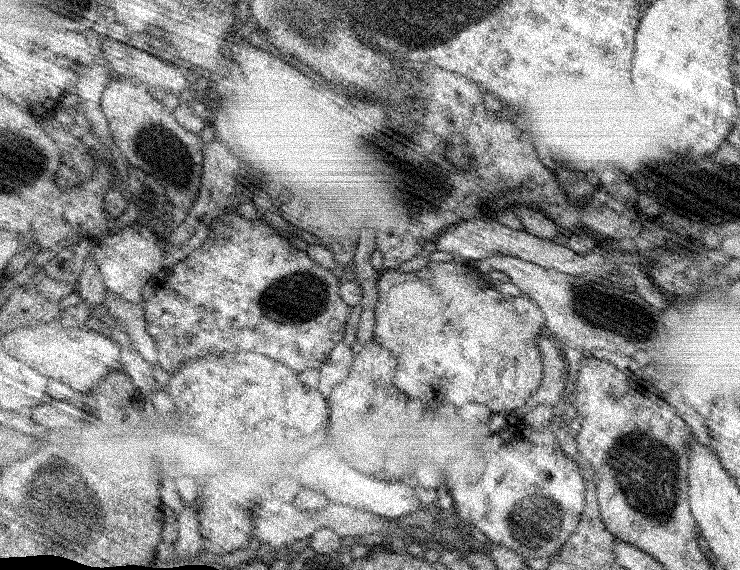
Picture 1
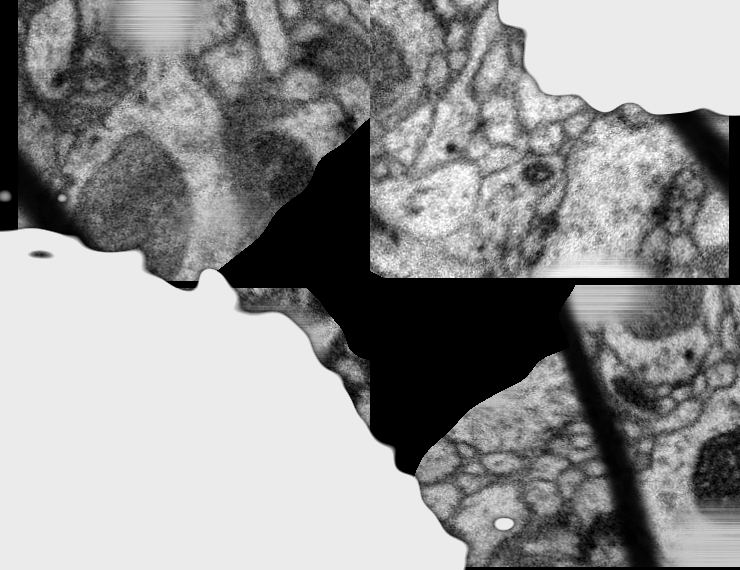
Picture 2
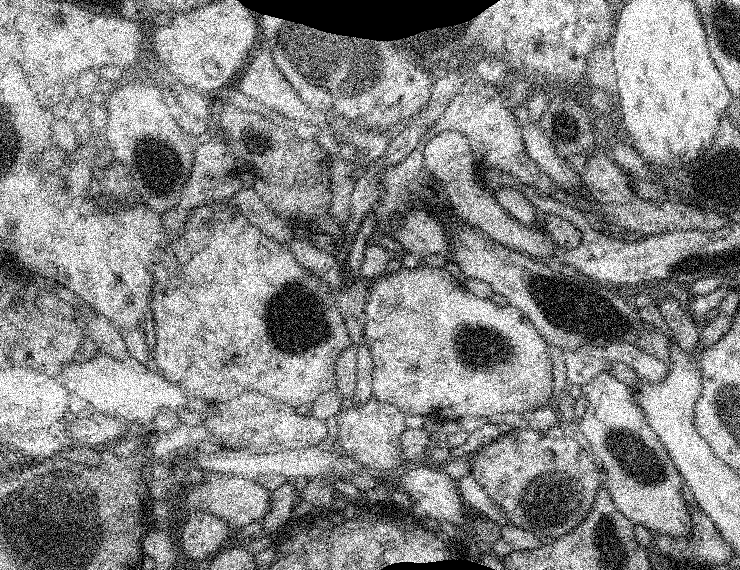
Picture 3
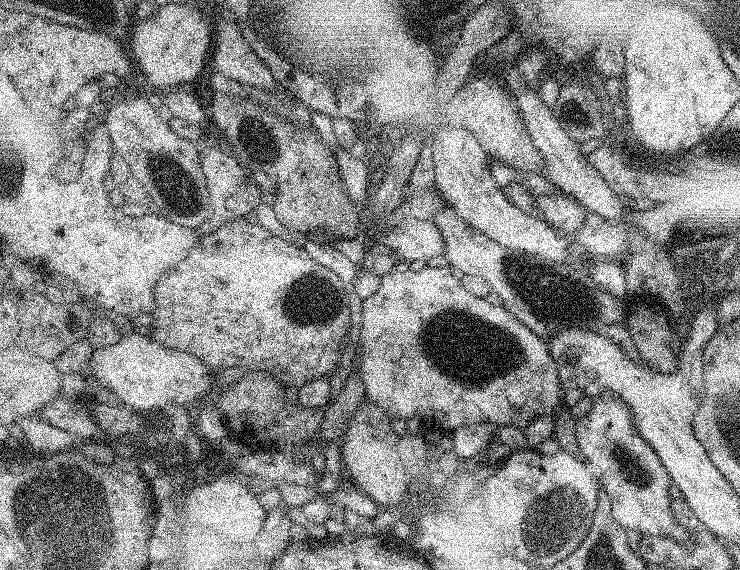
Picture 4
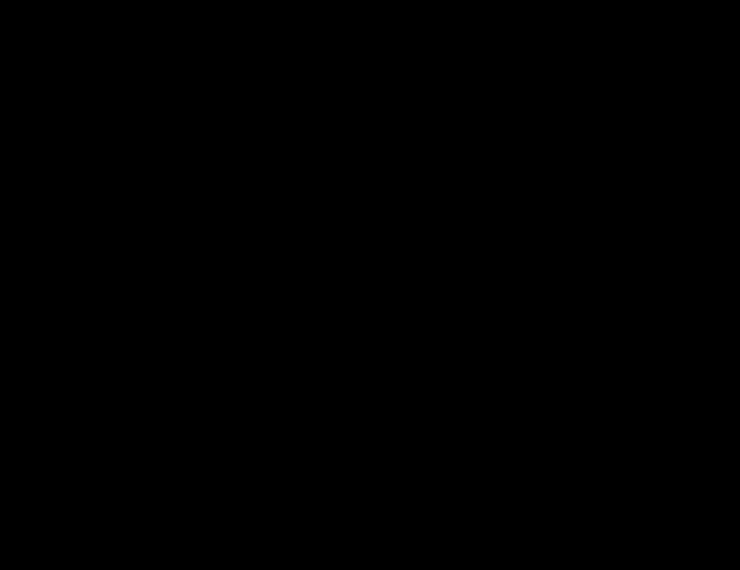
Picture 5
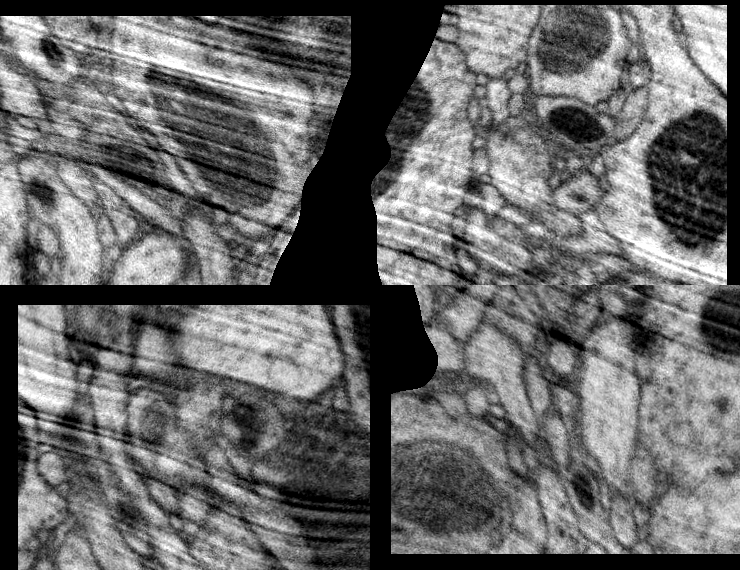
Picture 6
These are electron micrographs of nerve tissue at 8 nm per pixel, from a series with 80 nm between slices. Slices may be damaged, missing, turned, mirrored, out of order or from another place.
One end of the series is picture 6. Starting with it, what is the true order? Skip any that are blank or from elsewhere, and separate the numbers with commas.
6, 2, 4, 3, 1

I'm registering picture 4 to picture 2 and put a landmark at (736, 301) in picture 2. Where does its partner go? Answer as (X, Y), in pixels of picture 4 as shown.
(595, 457)

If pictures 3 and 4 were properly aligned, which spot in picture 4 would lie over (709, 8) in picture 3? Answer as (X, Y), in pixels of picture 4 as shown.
(726, 14)

